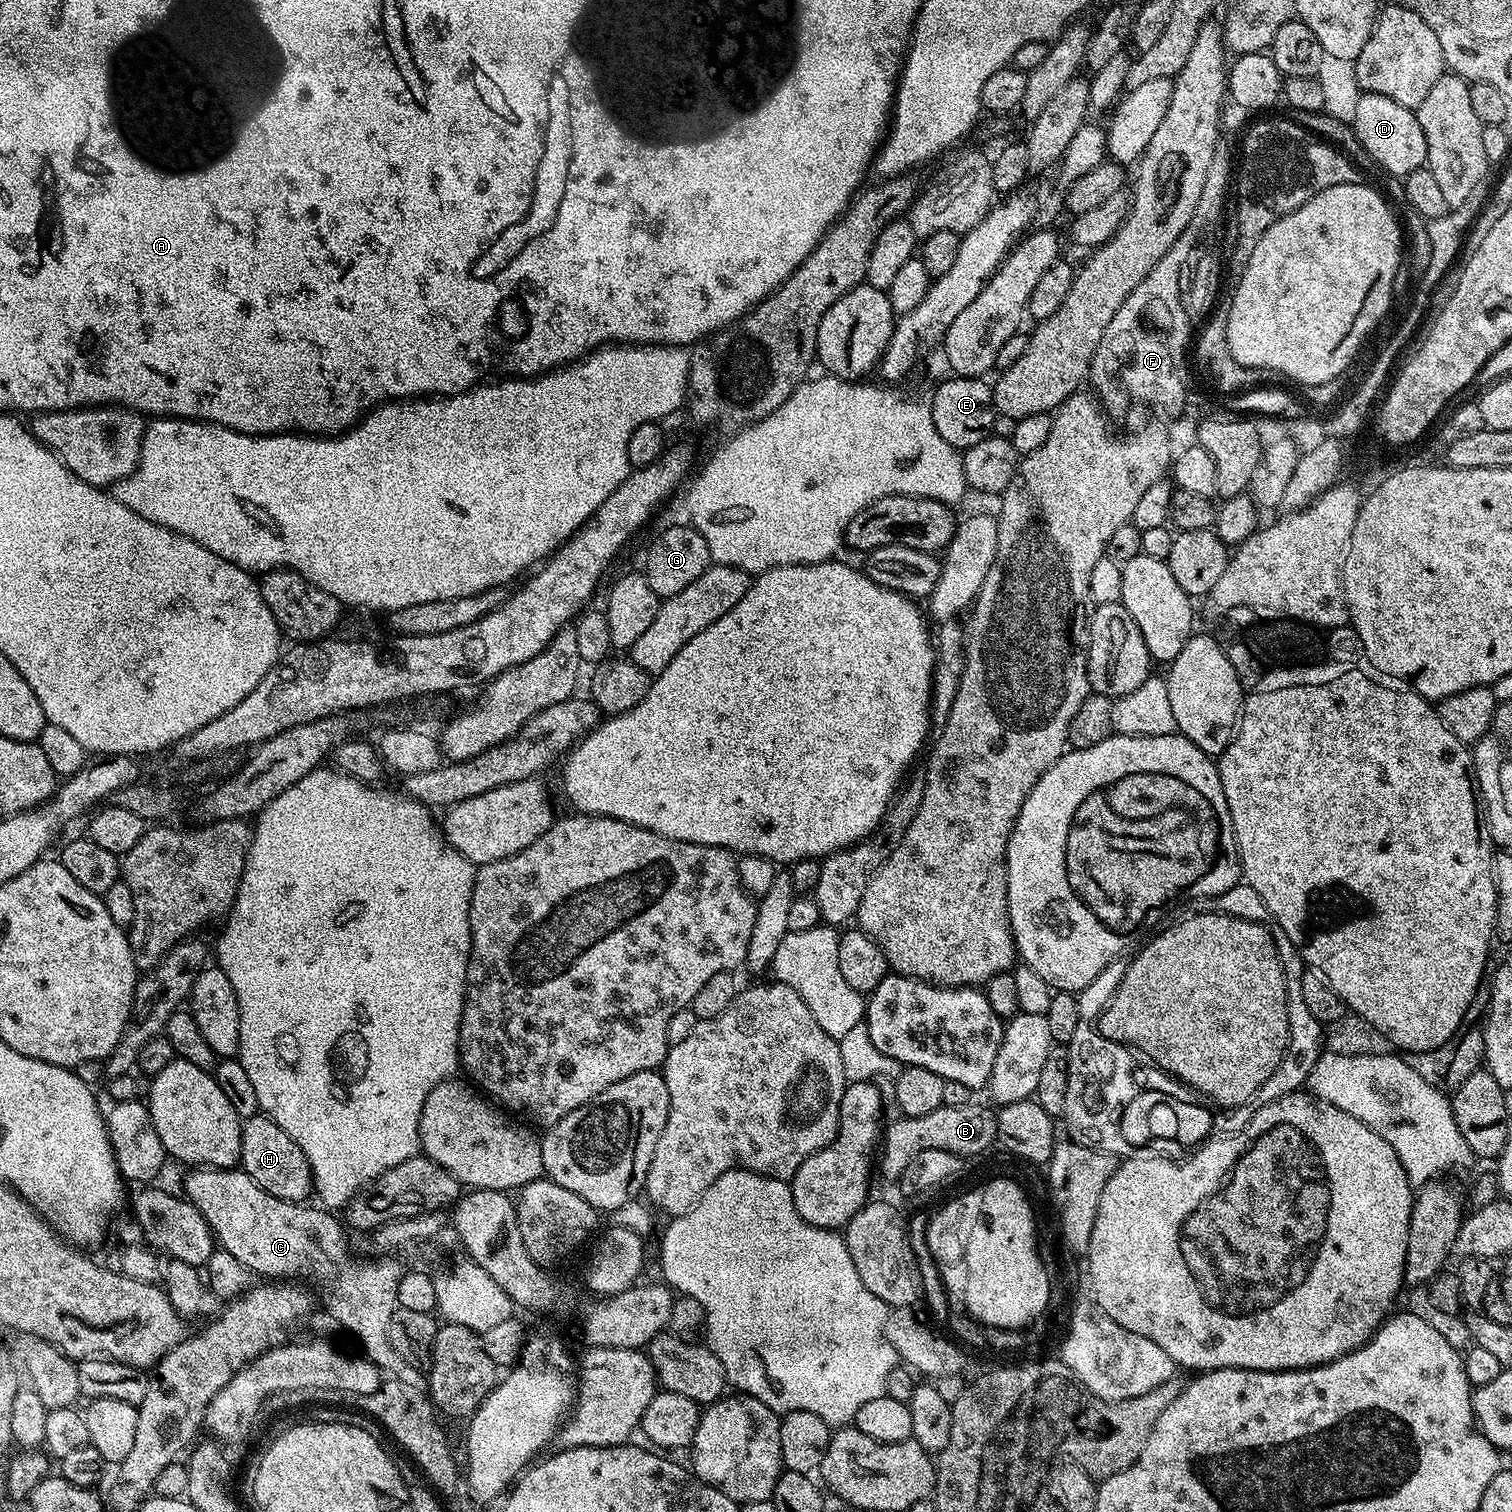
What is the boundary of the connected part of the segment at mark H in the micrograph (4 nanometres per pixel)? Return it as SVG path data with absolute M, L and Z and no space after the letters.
M257 1114L241 1123L239 1167L250 1174L266 1194L274 1194L274 1198L304 1202L308 1195L313 1195L314 1177L306 1154L302 1154L302 1146L298 1146L298 1142L269 1116Z

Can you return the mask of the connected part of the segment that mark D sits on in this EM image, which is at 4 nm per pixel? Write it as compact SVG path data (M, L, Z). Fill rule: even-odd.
M1366 92L1357 97L1350 123L1358 142L1362 142L1376 165L1387 175L1410 175L1414 170L1425 167L1428 159L1426 134L1422 134L1422 126L1418 126L1415 111L1398 106L1394 98L1386 98L1382 94Z

